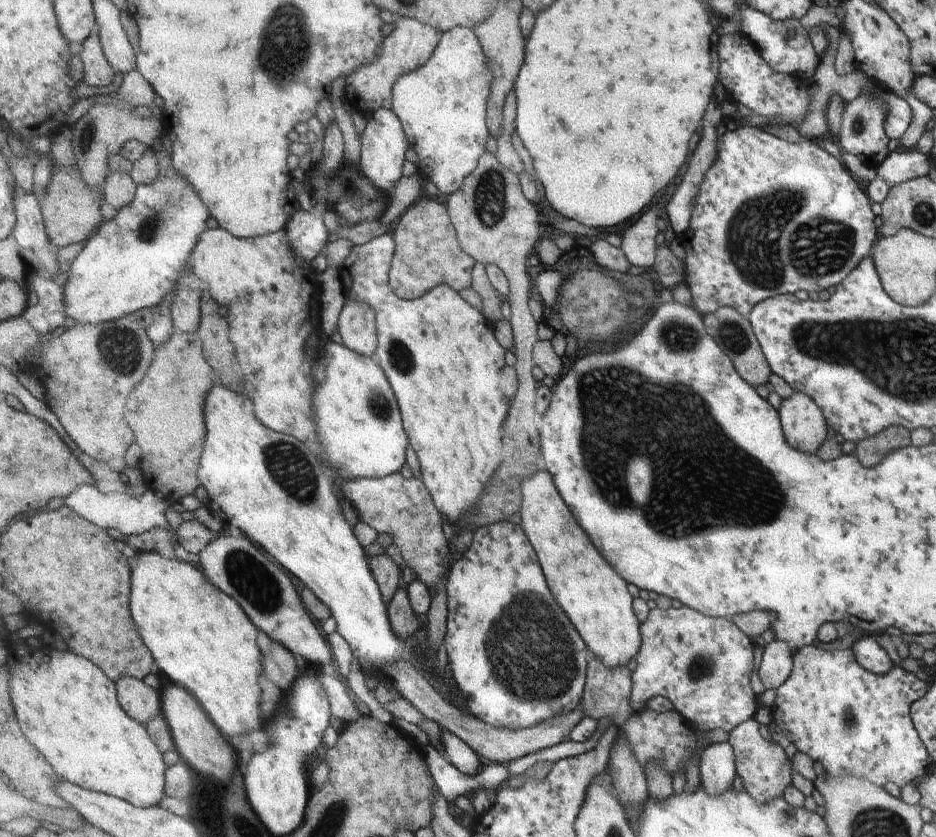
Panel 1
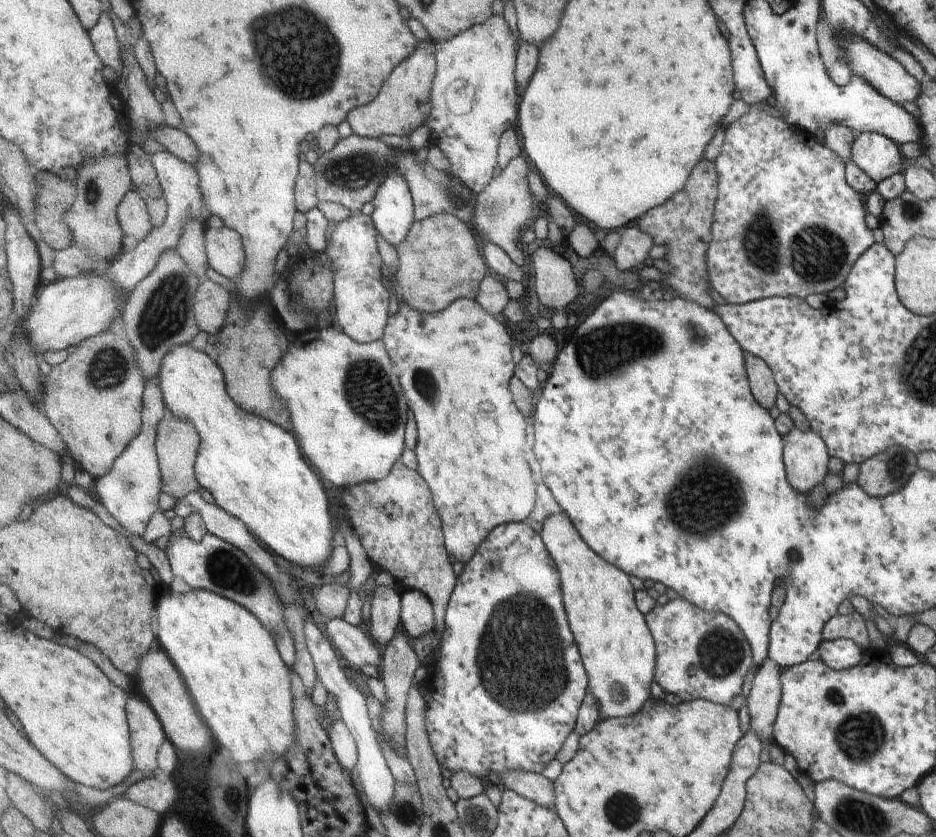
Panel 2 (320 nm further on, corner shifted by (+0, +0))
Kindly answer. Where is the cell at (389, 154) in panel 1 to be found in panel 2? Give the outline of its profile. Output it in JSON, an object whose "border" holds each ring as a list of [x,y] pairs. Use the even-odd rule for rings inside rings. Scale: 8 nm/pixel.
{"border":[[[400,174],[391,175],[380,185],[372,202],[372,218],[381,236],[394,248],[410,236],[416,208],[410,186]]]}

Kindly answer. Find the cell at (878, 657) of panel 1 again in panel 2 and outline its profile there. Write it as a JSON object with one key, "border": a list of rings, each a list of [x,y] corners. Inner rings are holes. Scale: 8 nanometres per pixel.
{"border":[[[849,639],[821,641],[815,655],[831,670],[845,670],[860,663],[864,650]]]}

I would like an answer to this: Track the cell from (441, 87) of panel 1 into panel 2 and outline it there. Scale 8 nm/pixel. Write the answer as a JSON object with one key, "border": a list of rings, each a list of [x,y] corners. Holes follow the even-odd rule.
{"border":[[[493,15],[487,22],[472,26],[451,40],[436,42],[438,72],[432,88],[431,112],[424,124],[430,129],[431,143],[439,145],[451,159],[449,171],[477,195],[494,180],[493,172],[498,165],[498,148],[502,137],[518,124],[522,91],[516,81],[516,61],[521,43],[515,40],[503,15]]]}

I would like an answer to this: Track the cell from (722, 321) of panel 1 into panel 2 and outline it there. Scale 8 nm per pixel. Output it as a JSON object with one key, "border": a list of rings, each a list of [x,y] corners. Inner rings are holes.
{"border":[[[743,351],[745,361],[746,377],[749,380],[749,390],[755,402],[762,406],[765,410],[769,410],[773,406],[773,398],[775,398],[774,378],[771,378],[770,367],[763,362],[762,359]]]}

